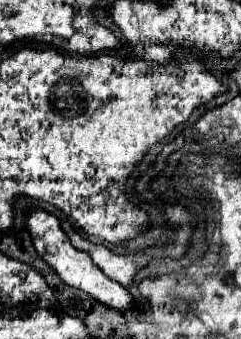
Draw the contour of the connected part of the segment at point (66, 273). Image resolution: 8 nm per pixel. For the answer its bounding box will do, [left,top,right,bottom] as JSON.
[26,210,134,310]

